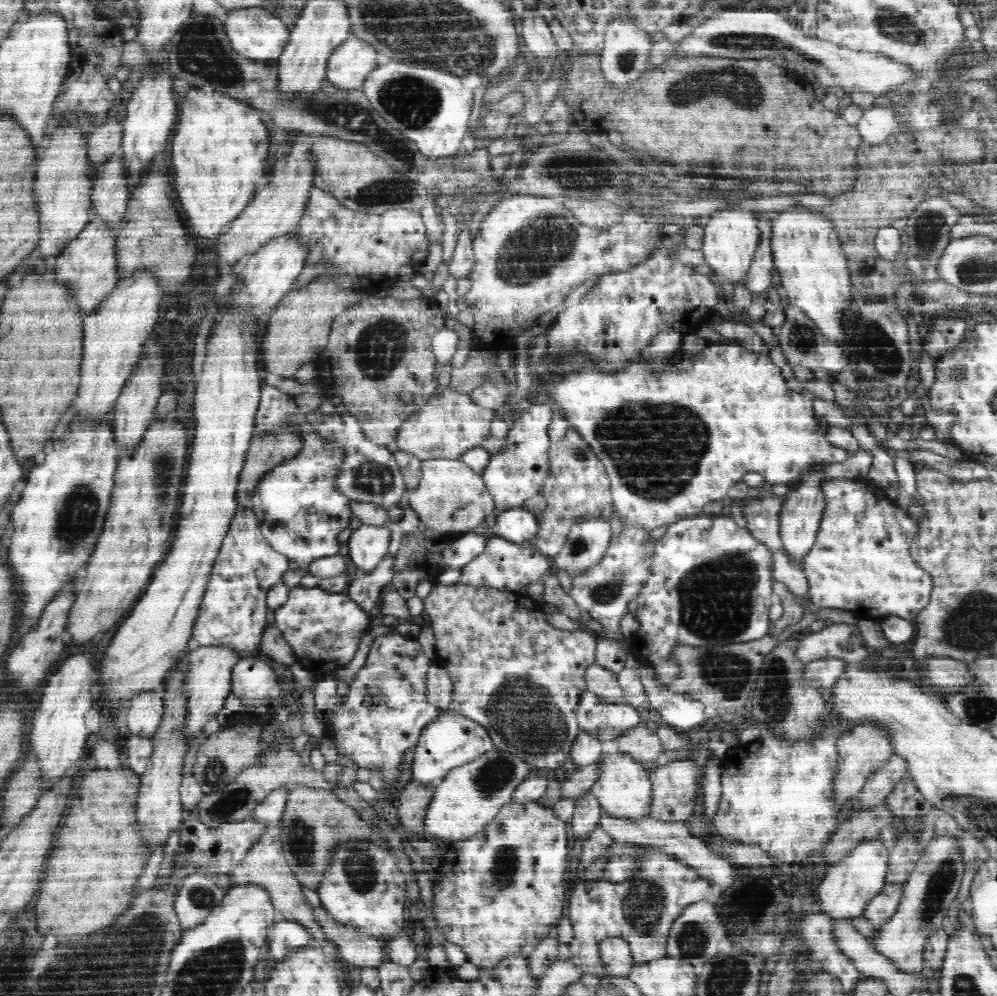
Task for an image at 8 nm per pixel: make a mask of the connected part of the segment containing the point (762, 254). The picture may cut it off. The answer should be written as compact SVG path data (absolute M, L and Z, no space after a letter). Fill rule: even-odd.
M766 232L760 236L759 246L754 253L750 268L745 278L745 287L755 296L770 288L773 254L771 237Z

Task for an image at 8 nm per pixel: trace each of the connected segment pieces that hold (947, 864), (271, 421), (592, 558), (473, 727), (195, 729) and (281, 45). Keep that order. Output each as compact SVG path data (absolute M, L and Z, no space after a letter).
M952 835L935 836L917 859L912 874L909 874L896 912L870 939L876 951L890 958L901 973L921 974L927 938L942 929L942 918L958 896L963 874L964 860L958 839Z
M264 383L260 390L260 404L256 413L254 433L272 430L281 423L294 423L300 431L308 434L312 431L306 421L305 413L298 408L291 395L284 394L280 389Z
M604 518L583 519L570 530L567 542L554 557L555 569L567 571L571 578L584 574L602 561L612 536L611 525Z
M441 711L436 720L424 727L416 744L416 750L412 751L409 781L436 784L453 768L472 762L472 759L478 758L493 748L488 731L479 722L454 711Z
M226 644L197 646L193 650L190 657L191 668L188 669L186 678L186 697L190 711L186 720L188 734L200 734L210 717L218 715L231 692L232 668L242 656L243 654L236 651L235 647L228 647Z
M264 8L232 10L226 20L226 30L228 30L227 38L232 42L231 47L239 54L255 60L278 59L290 38L290 27L286 26L276 14L270 14Z

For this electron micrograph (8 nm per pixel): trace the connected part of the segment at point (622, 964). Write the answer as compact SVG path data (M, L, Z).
M610 937L600 941L599 953L610 976L626 977L634 965L629 944L621 938Z

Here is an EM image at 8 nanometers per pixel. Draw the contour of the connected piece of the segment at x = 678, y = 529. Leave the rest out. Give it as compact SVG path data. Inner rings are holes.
M692 516L668 525L665 534L657 540L650 559L649 578L638 596L636 614L637 631L629 642L630 650L652 671L660 684L670 684L680 677L675 650L683 646L707 648L726 646L764 638L768 635L771 620L773 571L772 552L766 545L754 541L747 528L739 528L730 516Z

